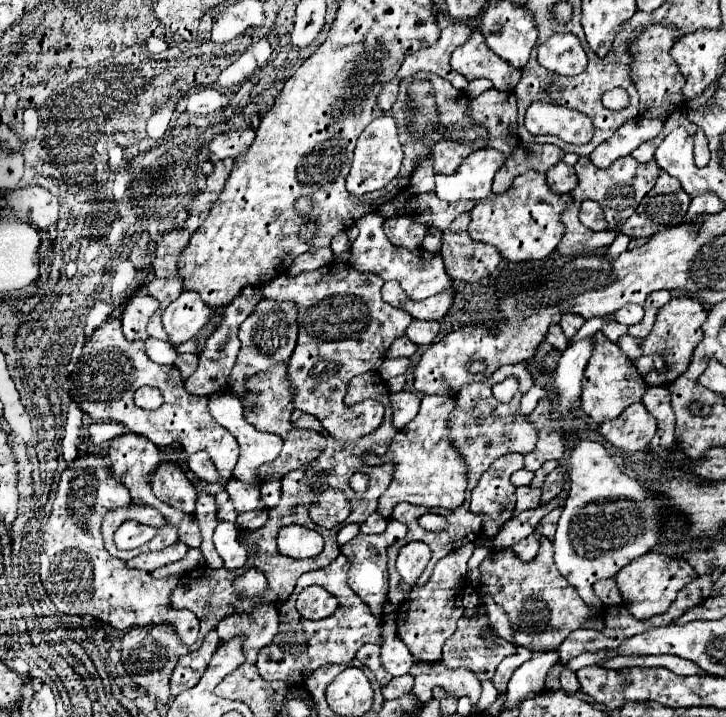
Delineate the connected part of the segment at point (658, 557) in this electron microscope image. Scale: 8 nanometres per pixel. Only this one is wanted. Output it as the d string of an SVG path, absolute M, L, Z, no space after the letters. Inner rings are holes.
M657 552L635 558L633 562L629 562L629 566L623 566L615 576L623 596L623 604L639 620L647 620L655 614L665 614L669 606L675 602L677 592L695 578L697 572L684 559L667 558Z

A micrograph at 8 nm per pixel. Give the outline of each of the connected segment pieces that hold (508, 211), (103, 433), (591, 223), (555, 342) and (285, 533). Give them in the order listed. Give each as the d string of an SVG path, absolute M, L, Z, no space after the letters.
M529 170L513 180L505 194L489 194L489 198L479 200L471 210L469 236L473 240L495 246L503 258L513 262L541 260L549 256L563 236L561 212L571 196L559 196L547 186L545 174Z
M105 422L105 424L91 424L89 426L89 436L95 444L101 444L101 442L109 442L121 434L125 434L125 426L117 424L117 422Z
M585 200L581 202L581 222L589 228L589 230L607 230L607 222L603 218L603 210L601 206L597 206L597 202L593 200Z
M553 324L553 326L549 328L545 340L547 340L553 348L557 348L557 350L565 350L565 346L567 346L567 338L565 338L565 334L563 334L563 330L561 330L559 324Z
M289 524L279 528L277 548L281 554L291 558L309 558L323 550L323 538L315 530L299 524Z

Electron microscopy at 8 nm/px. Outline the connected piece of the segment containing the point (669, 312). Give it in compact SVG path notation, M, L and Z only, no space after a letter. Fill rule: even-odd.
M677 298L677 300L671 300L669 304L665 304L659 314L657 314L657 320L655 320L655 326L651 330L651 334L645 338L645 340L639 340L639 338L633 338L629 334L621 336L617 340L617 346L625 352L625 356L629 360L637 360L639 356L645 356L645 354L659 354L663 356L665 360L665 370L659 372L659 370L651 370L649 374L645 374L645 382L649 386L667 386L671 382L675 382L679 378L681 372L685 372L689 368L689 362L691 362L691 356L693 356L693 350L695 346L699 344L699 340L703 338L703 332L701 332L701 324L705 322L707 318L707 310L697 302L697 300L691 300L691 298Z

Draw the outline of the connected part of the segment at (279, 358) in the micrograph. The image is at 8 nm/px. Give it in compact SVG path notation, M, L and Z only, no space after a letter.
M263 298L261 304L257 304L255 312L249 314L249 318L239 326L239 340L241 340L241 350L229 374L229 382L225 384L225 390L243 402L247 394L245 382L251 376L265 374L265 370L269 370L275 364L289 362L289 356L297 340L297 308L289 302L275 302L275 300Z

